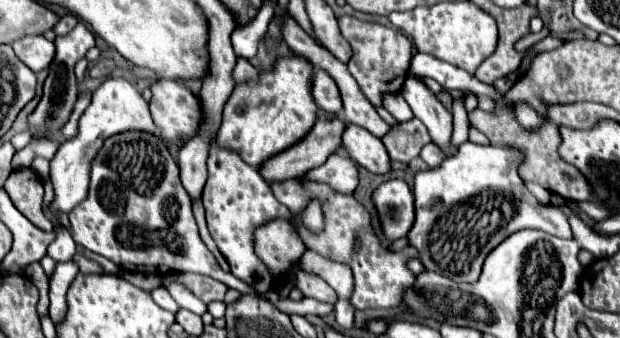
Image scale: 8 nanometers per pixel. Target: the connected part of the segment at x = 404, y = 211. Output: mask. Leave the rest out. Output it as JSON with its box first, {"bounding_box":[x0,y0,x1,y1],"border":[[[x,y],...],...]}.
{"bounding_box":[373,179,415,241],"border":[[[403,179],[385,181],[375,189],[373,201],[379,211],[387,239],[395,241],[405,237],[415,221],[413,193],[409,185]]]}

